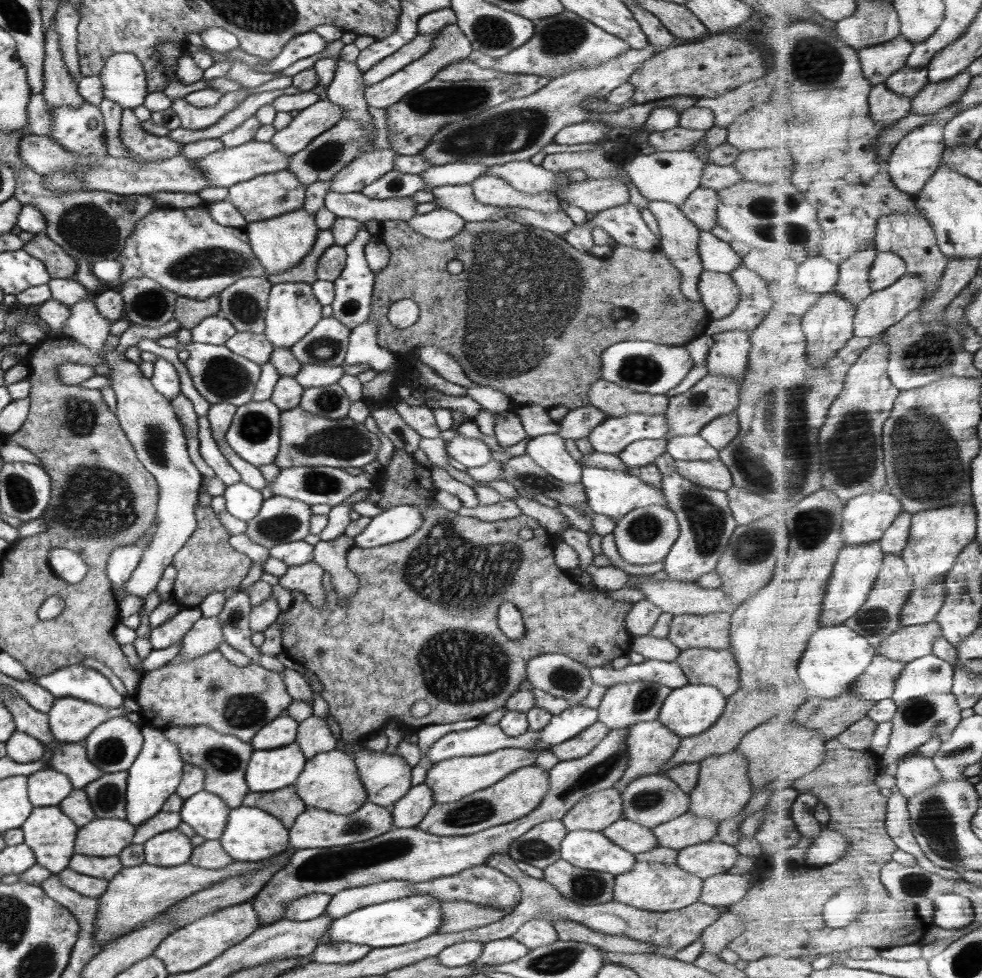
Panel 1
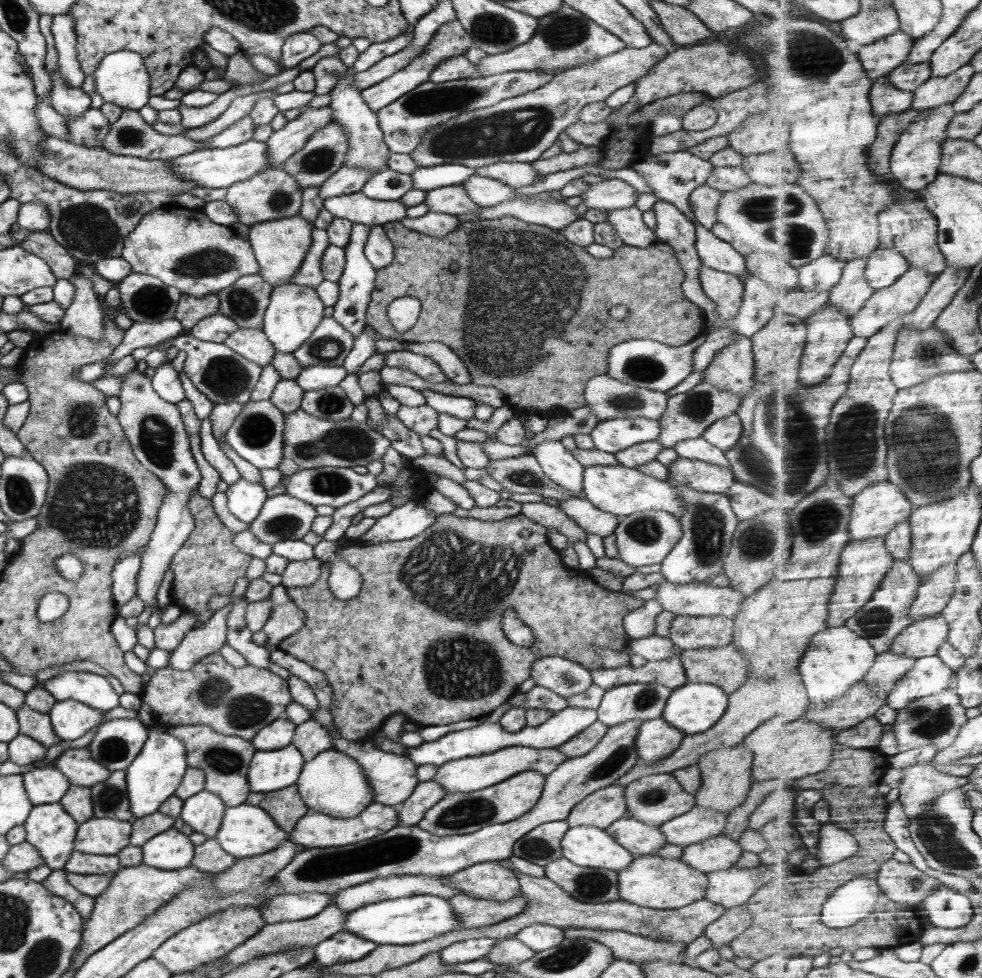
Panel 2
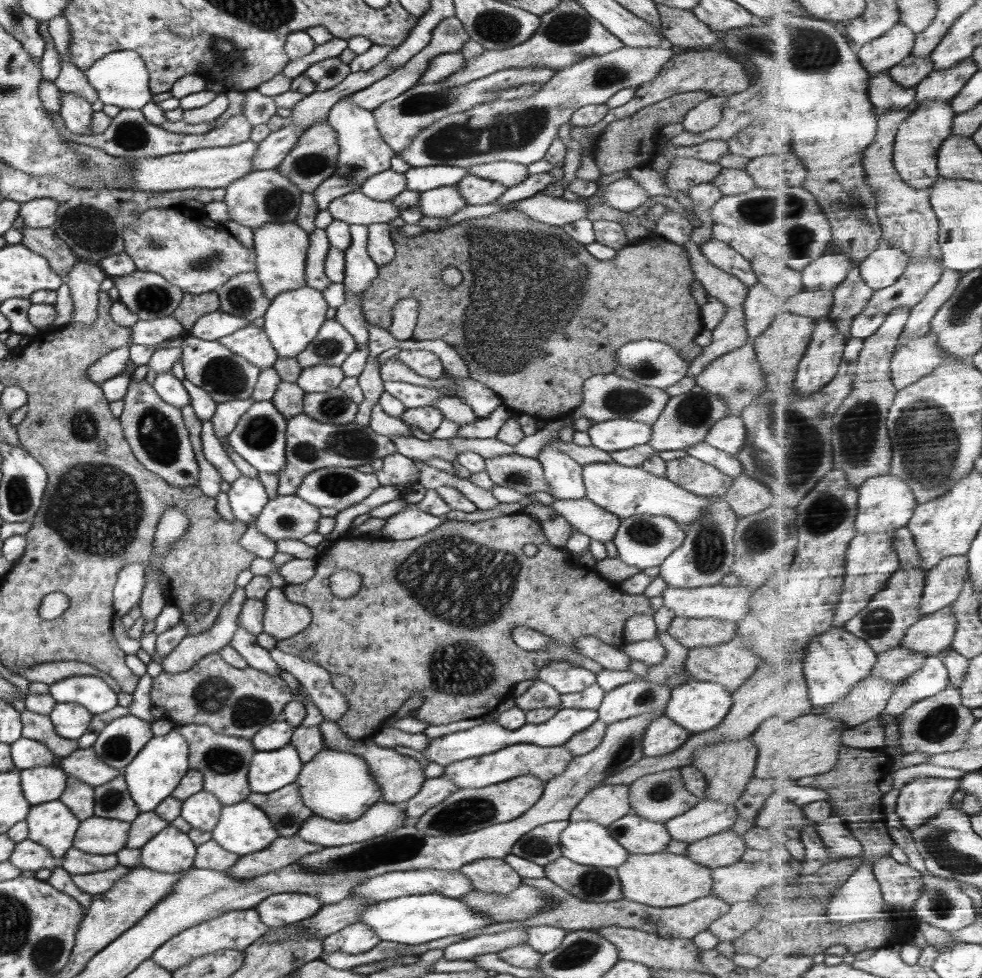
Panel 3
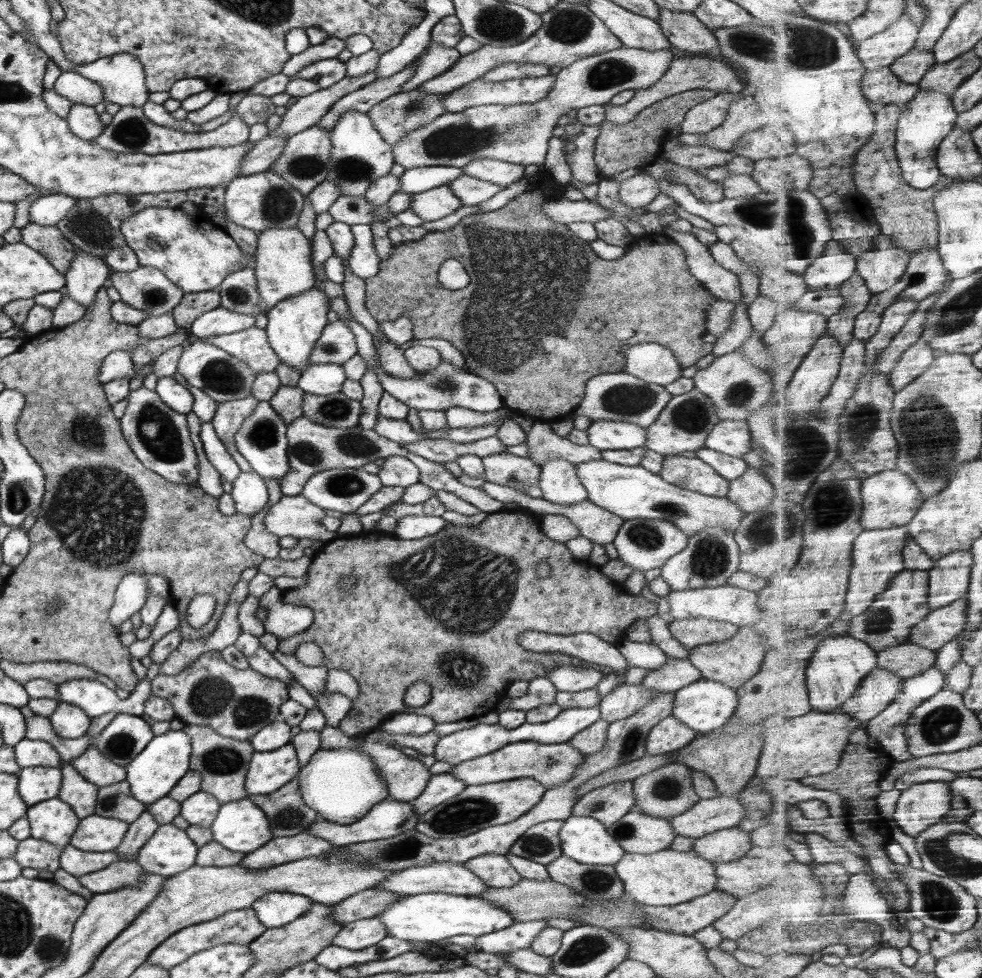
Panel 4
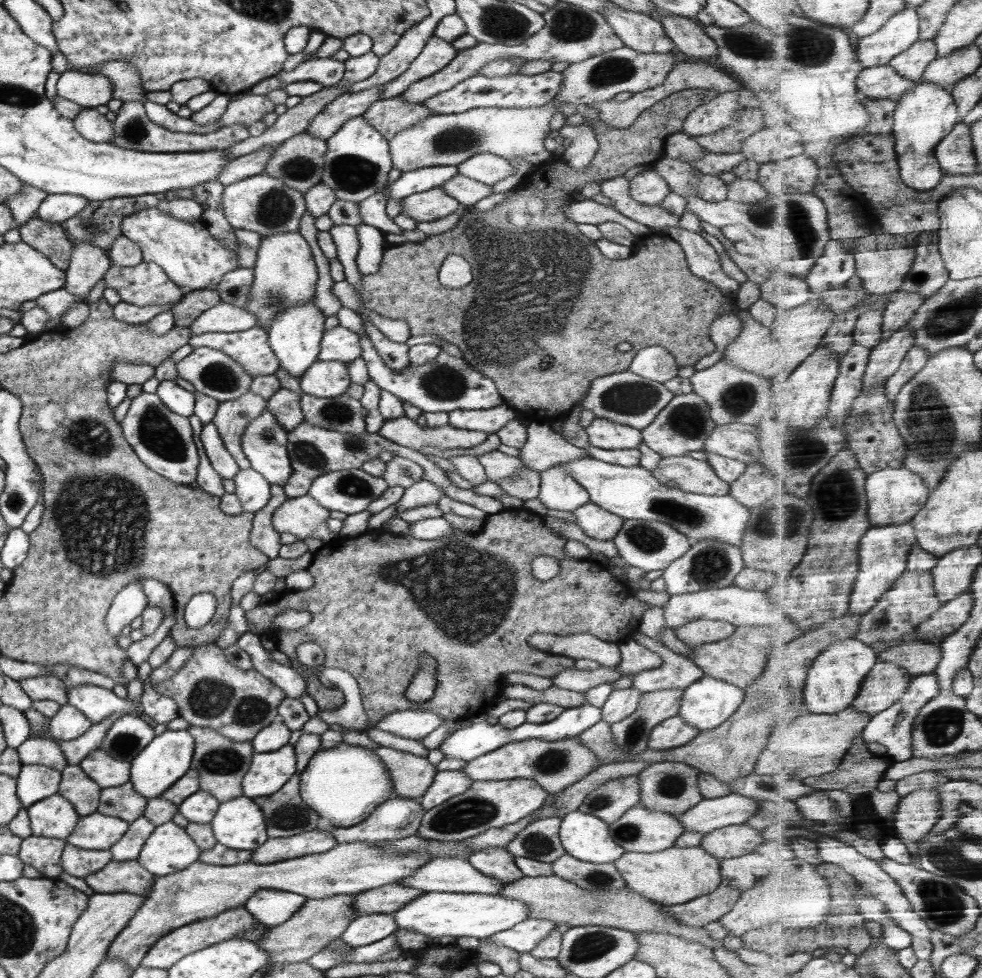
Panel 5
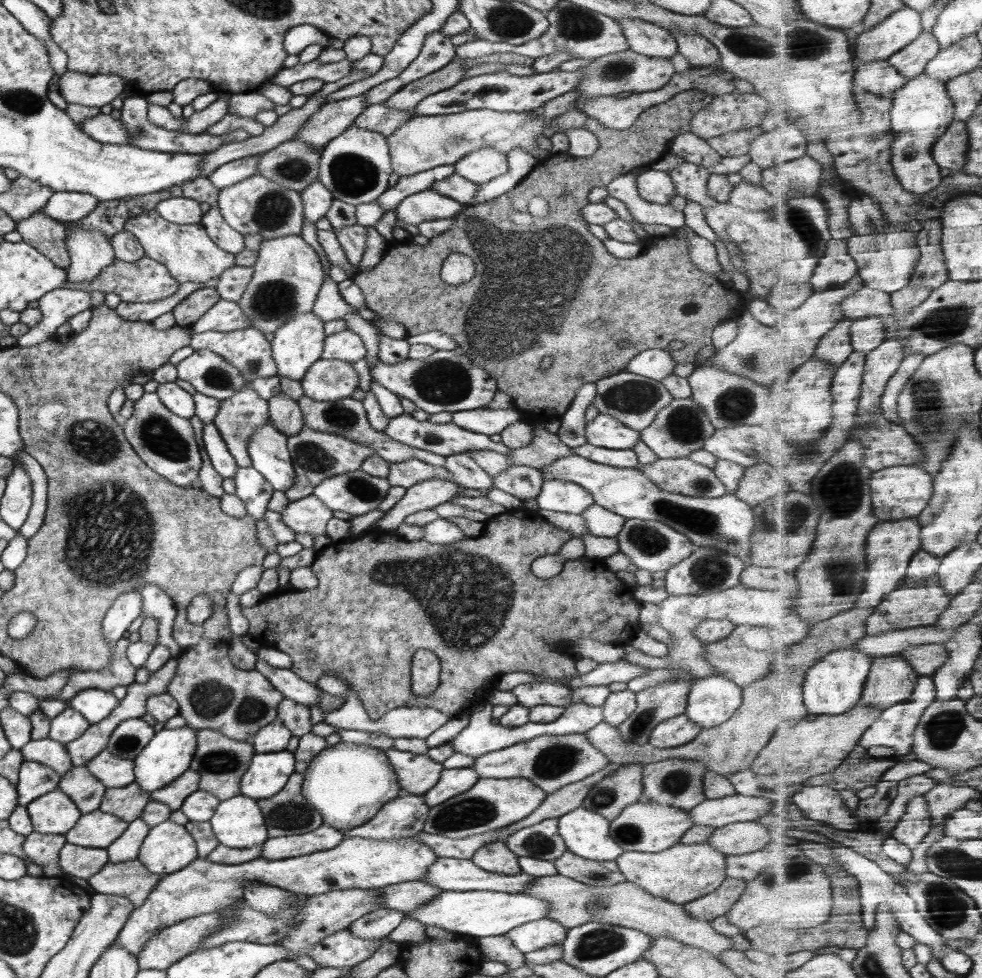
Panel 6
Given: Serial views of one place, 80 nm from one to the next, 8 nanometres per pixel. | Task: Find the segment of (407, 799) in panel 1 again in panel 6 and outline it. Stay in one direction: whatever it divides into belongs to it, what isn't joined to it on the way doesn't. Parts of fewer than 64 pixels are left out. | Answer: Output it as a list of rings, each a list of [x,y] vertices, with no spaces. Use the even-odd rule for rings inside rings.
[[[472,767],[444,769],[438,782],[423,794],[426,804],[430,807],[442,804],[445,800],[468,790],[478,779],[478,773]]]

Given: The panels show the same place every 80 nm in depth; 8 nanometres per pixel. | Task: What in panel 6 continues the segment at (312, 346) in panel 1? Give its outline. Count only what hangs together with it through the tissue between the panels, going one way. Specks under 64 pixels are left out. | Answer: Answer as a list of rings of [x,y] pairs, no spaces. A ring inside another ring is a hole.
[[[343,330],[325,337],[321,359],[339,359],[346,362],[356,362],[366,358],[366,348],[363,340],[351,330]]]

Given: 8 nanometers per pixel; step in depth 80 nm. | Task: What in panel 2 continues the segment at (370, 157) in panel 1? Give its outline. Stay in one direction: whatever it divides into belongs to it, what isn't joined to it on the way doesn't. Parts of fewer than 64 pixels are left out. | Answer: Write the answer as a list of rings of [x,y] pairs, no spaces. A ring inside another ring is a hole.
[[[342,165],[320,187],[320,198],[326,200],[332,196],[338,196],[362,190],[367,180],[374,176],[377,170],[366,170],[358,167]]]

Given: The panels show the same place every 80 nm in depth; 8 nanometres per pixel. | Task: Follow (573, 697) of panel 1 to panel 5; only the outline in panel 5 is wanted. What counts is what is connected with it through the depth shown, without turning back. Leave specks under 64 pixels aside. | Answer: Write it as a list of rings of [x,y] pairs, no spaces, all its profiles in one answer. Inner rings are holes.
[[[601,666],[594,670],[579,670],[574,667],[561,670],[551,679],[552,684],[560,689],[584,693],[600,684],[613,683],[624,675],[627,674],[621,672],[617,666]]]

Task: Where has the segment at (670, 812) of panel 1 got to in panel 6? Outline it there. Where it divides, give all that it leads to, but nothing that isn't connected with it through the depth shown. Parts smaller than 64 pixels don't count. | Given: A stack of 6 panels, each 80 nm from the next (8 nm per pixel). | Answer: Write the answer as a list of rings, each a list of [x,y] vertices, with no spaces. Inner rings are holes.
[[[670,758],[643,765],[643,791],[639,802],[654,802],[689,811],[706,799],[703,791],[703,776],[706,771],[707,768],[699,760],[690,761],[685,758]]]

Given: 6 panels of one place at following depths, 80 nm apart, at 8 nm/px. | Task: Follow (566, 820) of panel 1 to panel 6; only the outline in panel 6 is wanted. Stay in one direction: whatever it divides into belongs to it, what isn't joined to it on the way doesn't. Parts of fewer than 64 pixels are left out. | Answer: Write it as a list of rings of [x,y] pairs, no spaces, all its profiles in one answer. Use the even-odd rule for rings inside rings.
[[[638,762],[618,765],[617,769],[605,776],[598,784],[595,784],[585,796],[582,807],[601,814],[606,820],[612,822],[629,804],[639,802],[643,791],[642,774],[643,765]]]

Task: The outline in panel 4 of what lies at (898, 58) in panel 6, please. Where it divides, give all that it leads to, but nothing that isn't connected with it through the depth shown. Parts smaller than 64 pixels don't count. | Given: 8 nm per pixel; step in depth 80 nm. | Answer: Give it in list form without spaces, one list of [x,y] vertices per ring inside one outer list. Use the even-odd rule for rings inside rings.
[[[915,47],[912,52],[900,57],[891,67],[902,81],[919,84],[937,63],[934,49],[920,50]]]

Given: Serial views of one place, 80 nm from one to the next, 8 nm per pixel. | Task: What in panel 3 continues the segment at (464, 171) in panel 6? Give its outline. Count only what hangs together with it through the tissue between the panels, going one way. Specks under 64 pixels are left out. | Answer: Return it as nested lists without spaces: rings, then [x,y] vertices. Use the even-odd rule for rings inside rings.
[[[492,161],[468,168],[469,176],[486,178],[507,187],[516,186],[529,177],[527,164],[510,161]]]

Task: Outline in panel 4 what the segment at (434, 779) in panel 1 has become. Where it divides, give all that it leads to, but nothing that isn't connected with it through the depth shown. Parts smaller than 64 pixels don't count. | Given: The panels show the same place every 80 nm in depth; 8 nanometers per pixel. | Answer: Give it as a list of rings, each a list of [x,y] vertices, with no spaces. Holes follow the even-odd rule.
[[[532,741],[512,742],[490,754],[455,764],[449,772],[467,786],[512,781],[515,778],[526,777],[533,778],[546,788],[550,788],[570,780],[585,756],[586,754],[574,748],[569,741],[560,744],[540,744]]]

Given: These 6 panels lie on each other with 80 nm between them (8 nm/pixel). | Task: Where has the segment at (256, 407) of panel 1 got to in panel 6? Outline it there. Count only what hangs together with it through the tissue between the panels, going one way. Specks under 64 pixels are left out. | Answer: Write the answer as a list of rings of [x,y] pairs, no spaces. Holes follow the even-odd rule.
[[[266,421],[249,438],[248,454],[254,467],[273,486],[286,492],[293,484],[295,472],[287,449],[287,436]]]

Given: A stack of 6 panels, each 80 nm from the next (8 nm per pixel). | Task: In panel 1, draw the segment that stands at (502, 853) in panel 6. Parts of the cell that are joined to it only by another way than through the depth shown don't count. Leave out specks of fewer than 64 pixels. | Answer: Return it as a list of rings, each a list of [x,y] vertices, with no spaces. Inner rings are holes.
[[[487,864],[473,866],[454,876],[444,876],[417,883],[413,888],[417,888],[420,895],[427,894],[442,903],[465,900],[482,906],[493,906],[500,910],[514,908],[521,901],[520,885],[501,870],[496,870]]]

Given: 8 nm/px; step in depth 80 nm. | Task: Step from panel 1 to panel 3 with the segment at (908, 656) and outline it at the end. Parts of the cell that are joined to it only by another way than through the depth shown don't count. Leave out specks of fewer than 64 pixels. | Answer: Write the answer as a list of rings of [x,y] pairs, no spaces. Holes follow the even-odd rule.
[[[948,606],[938,613],[924,616],[912,626],[901,646],[922,654],[940,655],[953,646],[960,625],[954,606]]]

